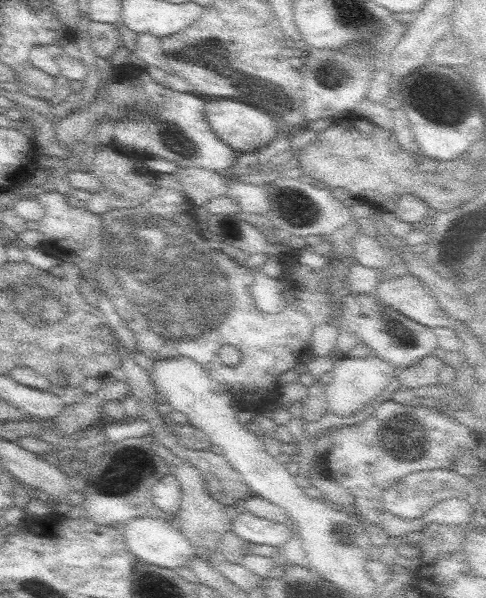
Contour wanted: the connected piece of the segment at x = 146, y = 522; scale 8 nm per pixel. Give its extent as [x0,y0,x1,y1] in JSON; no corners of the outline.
[122,516,195,569]

